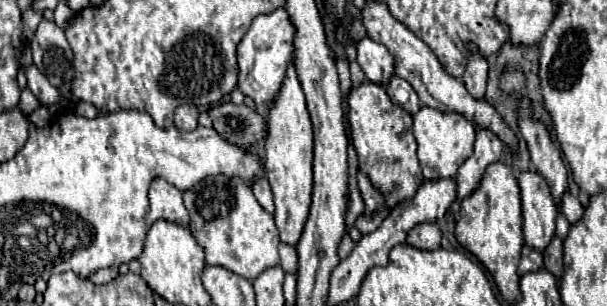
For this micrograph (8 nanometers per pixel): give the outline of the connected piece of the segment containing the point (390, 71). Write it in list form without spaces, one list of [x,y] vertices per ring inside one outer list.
[[[364,37],[362,41],[358,41],[356,49],[358,65],[372,83],[384,85],[394,75],[394,59],[390,59],[390,53],[386,51],[386,47],[382,47],[382,43]]]

